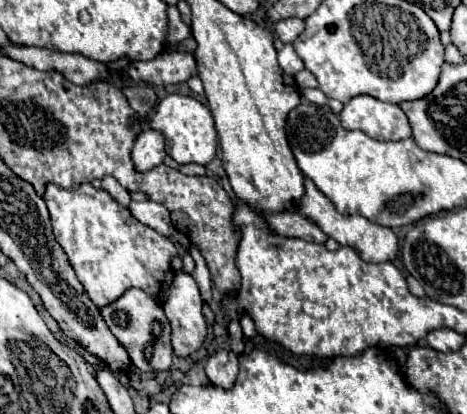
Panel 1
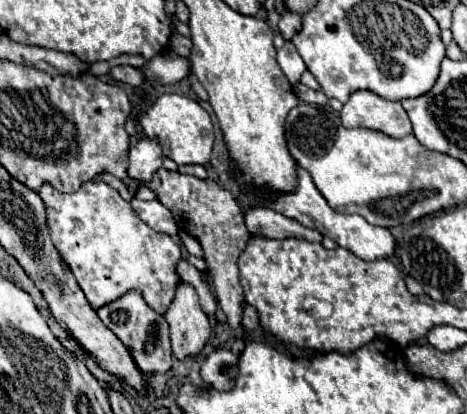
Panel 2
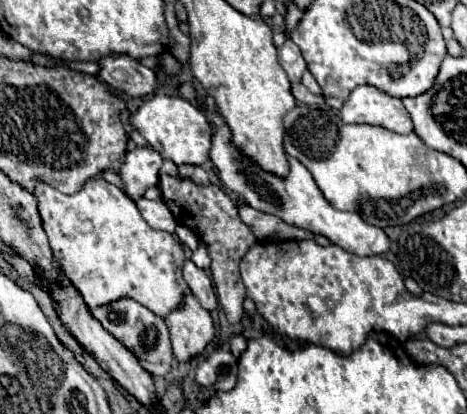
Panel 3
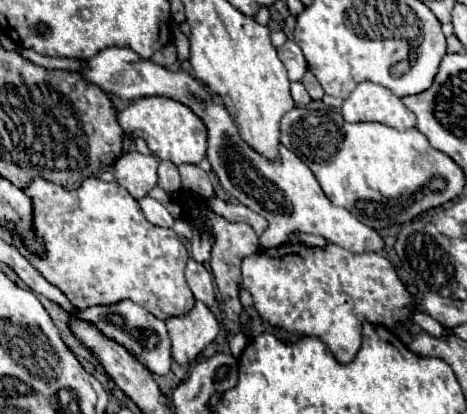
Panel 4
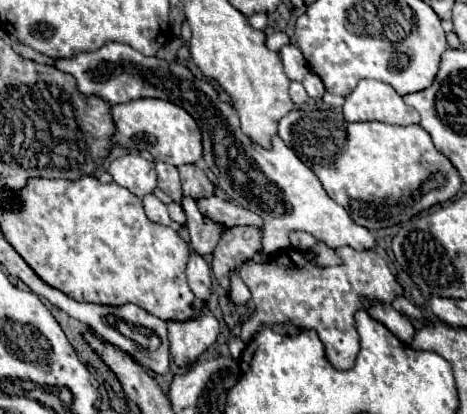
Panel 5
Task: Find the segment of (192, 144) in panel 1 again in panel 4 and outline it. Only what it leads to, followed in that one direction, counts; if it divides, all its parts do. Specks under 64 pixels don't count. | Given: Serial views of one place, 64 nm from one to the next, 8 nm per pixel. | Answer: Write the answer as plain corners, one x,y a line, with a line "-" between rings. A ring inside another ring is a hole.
166,96
140,98
124,112
120,112
118,120
124,132
130,132
132,138
138,136
144,138
150,146
150,152
160,160
170,160
176,166
180,166
180,164
200,164
200,160
206,156
208,130
204,122
182,102
176,102

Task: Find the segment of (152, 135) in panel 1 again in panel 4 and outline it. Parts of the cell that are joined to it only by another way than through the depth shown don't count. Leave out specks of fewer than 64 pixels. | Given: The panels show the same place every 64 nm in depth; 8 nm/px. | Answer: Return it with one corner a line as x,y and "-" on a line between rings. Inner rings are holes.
126,152
116,160
112,168
116,182
126,188
136,200
144,198
158,184
158,158
152,154

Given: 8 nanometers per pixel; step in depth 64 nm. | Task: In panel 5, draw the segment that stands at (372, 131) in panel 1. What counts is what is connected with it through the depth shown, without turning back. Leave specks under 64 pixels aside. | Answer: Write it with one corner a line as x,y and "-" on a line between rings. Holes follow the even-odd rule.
360,80
354,92
344,102
346,122
378,120
394,126
418,124
420,116
408,108
402,96
388,84
378,80

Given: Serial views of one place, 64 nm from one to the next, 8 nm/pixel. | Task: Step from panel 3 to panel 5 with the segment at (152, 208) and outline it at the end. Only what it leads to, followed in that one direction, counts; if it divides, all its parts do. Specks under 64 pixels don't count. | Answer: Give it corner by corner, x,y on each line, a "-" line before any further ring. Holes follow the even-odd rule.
148,194
148,196
144,196
144,212
146,212
146,216
152,220
152,222
156,222
156,224
164,224
164,226
170,226
170,216
168,216
168,210
166,210
166,204
164,202
160,202
154,194

